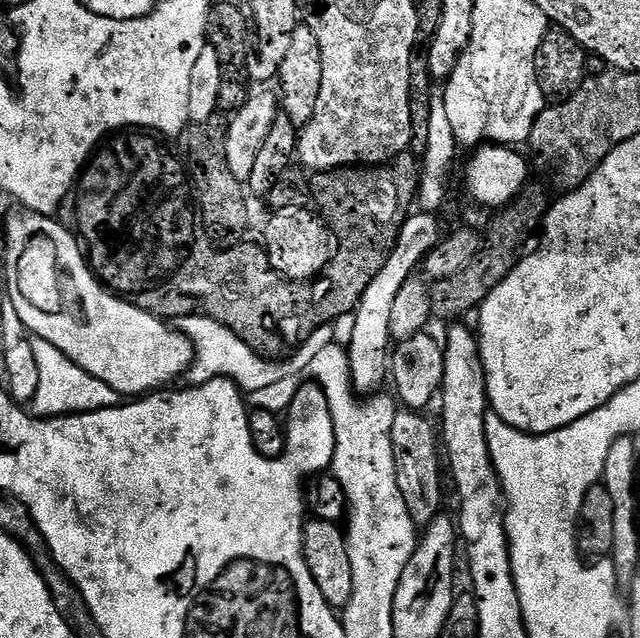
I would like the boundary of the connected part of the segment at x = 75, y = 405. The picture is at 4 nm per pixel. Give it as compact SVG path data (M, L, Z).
M31 337L32 351L39 371L38 392L30 403L30 410L38 418L58 418L66 414L88 414L92 410L104 410L108 406L117 405L118 395L112 391L108 384L103 384L102 380L92 377L82 368L78 368L66 355L54 348L49 341L42 340L41 337Z

